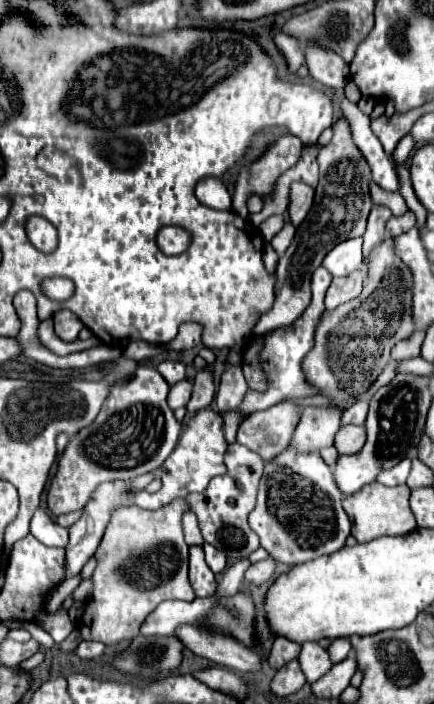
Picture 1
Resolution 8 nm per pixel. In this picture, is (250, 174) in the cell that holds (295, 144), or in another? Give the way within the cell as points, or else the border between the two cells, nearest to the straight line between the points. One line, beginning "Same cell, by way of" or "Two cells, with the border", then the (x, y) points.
Same cell, by way of (283, 146), (270, 157)

